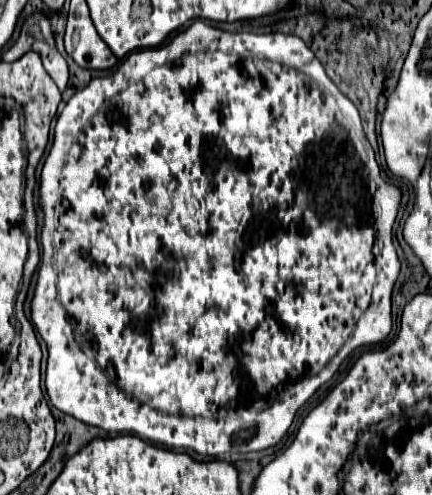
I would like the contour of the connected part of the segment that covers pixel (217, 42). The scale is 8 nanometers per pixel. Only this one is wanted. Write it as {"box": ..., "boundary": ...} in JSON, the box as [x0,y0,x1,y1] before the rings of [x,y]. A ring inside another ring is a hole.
{"box":[31,21,403,457],"boundary":[[[193,21],[193,25],[189,25],[185,31],[177,33],[171,41],[167,41],[159,47],[153,47],[153,49],[143,49],[143,51],[131,53],[113,75],[93,79],[83,91],[77,91],[71,97],[71,101],[65,105],[65,109],[61,111],[61,115],[57,119],[57,125],[55,125],[55,143],[53,143],[51,153],[47,155],[47,159],[43,163],[39,193],[41,193],[43,213],[45,213],[45,223],[43,223],[43,233],[41,233],[43,257],[41,257],[41,265],[39,265],[35,295],[33,295],[33,301],[31,301],[31,319],[33,319],[33,325],[37,327],[39,335],[47,343],[47,351],[49,351],[45,387],[47,387],[47,395],[49,395],[51,405],[55,405],[59,411],[63,411],[67,415],[73,415],[75,419],[79,419],[87,425],[101,427],[109,433],[135,435],[143,441],[149,441],[153,445],[161,445],[161,447],[191,449],[199,455],[209,455],[209,457],[217,457],[217,455],[231,453],[231,451],[233,453],[261,451],[261,449],[277,445],[283,439],[283,435],[291,427],[293,417],[295,417],[297,409],[301,407],[301,403],[310,399],[321,385],[327,383],[334,376],[345,357],[353,349],[357,349],[361,345],[370,346],[379,343],[391,331],[391,293],[393,293],[393,285],[395,285],[395,281],[401,273],[401,261],[399,261],[397,251],[393,247],[393,223],[395,223],[395,217],[399,213],[403,193],[401,193],[399,187],[387,183],[381,177],[379,165],[375,161],[373,147],[369,145],[369,141],[363,133],[361,117],[359,117],[357,107],[333,85],[333,81],[327,77],[321,61],[315,57],[315,53],[297,35],[287,33],[229,33],[229,31],[221,31],[221,29],[215,29],[211,25],[205,25],[203,21]]]}

